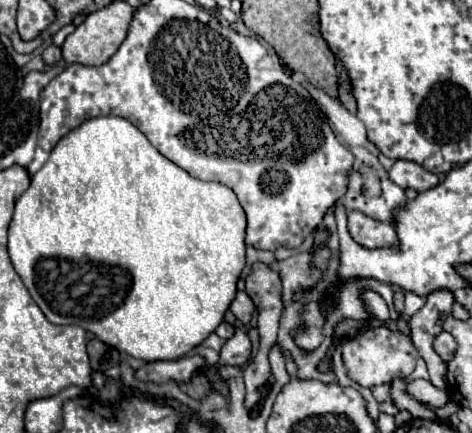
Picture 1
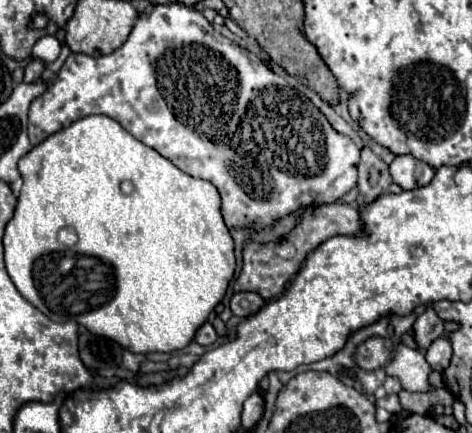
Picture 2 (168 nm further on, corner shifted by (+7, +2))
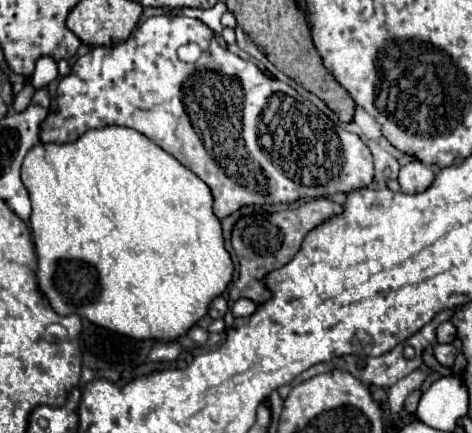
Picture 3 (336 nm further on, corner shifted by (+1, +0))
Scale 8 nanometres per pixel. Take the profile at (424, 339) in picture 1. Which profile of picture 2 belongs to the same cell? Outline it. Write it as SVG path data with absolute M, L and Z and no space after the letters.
M427 307L415 321L413 325L415 341L419 349L427 349L437 337L443 335L443 319L435 313L433 307Z

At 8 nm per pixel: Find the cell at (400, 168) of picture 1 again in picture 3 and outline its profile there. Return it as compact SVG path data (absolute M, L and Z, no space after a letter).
M411 161L399 171L399 185L403 193L421 193L433 183L433 179L435 173L421 161Z

